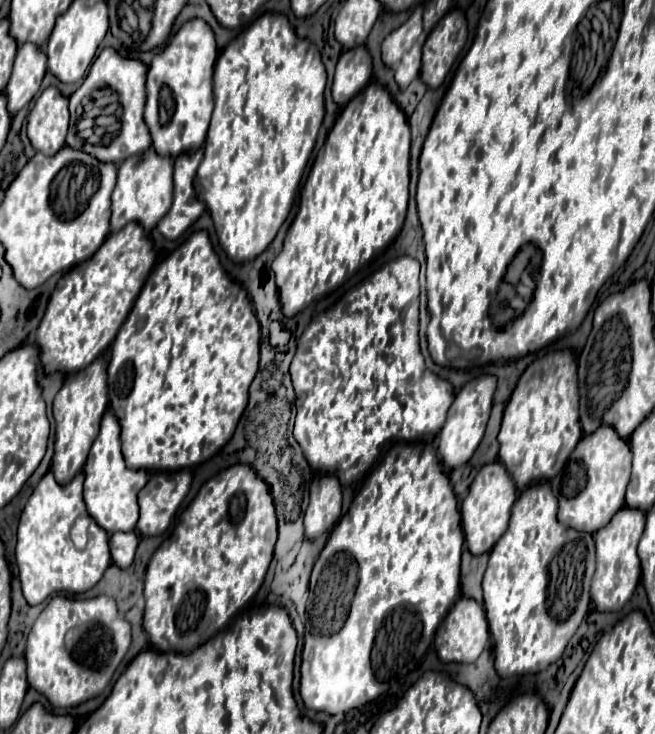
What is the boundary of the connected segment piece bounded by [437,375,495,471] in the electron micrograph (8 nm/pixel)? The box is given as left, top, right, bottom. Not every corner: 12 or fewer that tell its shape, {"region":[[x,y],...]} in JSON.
{"region":[[495,377],[469,381],[439,433],[439,459],[465,465],[485,435]]}

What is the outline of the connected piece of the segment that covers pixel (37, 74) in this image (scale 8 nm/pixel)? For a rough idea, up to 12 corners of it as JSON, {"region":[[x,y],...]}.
{"region":[[37,45],[17,49],[7,109],[17,115],[37,95],[47,57]]}

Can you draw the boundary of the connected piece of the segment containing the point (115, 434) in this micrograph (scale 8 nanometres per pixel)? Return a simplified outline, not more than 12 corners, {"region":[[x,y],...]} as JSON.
{"region":[[101,421],[85,463],[87,513],[109,535],[135,531],[147,473],[121,457],[121,427]]}

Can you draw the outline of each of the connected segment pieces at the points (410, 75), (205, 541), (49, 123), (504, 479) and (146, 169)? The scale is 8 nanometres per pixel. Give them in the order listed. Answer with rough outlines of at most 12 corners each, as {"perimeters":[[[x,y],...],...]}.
{"perimeters":[[[421,43],[405,53],[395,81],[405,91],[421,71]],[[207,481],[145,573],[143,627],[191,653],[263,585],[269,487]],[[45,89],[29,113],[33,149],[55,155],[65,145],[67,99]],[[499,461],[477,473],[461,509],[473,555],[509,527],[517,487]],[[173,159],[119,169],[111,233],[151,233],[173,203]]]}

